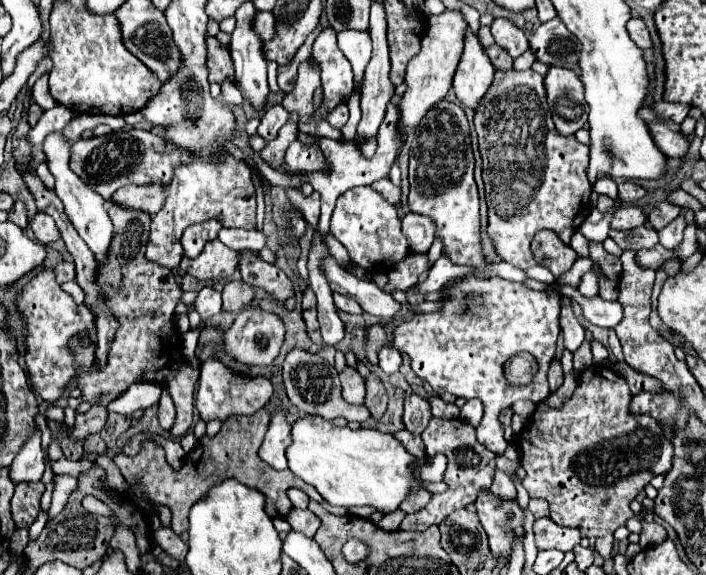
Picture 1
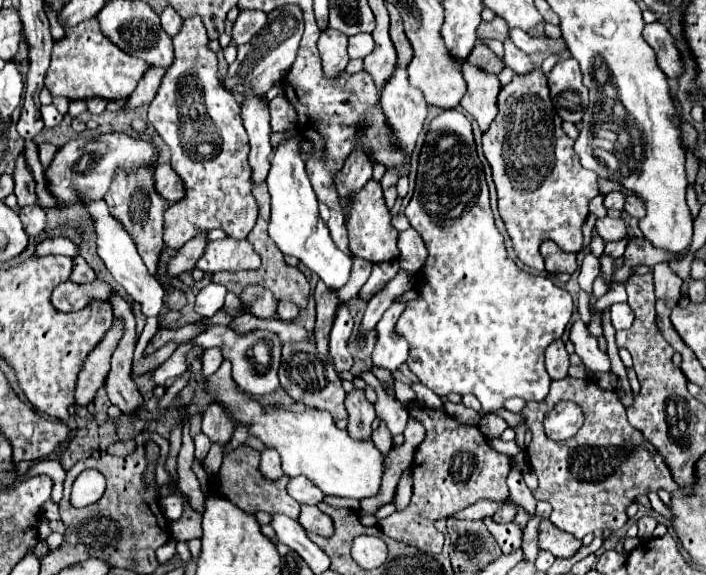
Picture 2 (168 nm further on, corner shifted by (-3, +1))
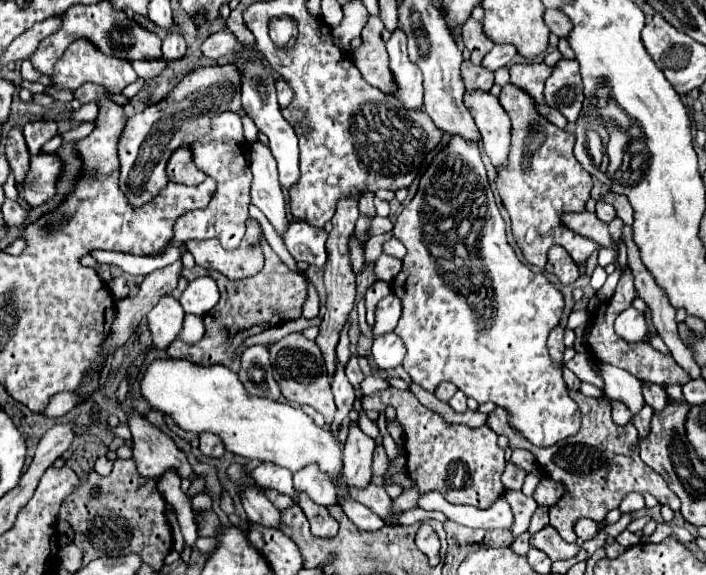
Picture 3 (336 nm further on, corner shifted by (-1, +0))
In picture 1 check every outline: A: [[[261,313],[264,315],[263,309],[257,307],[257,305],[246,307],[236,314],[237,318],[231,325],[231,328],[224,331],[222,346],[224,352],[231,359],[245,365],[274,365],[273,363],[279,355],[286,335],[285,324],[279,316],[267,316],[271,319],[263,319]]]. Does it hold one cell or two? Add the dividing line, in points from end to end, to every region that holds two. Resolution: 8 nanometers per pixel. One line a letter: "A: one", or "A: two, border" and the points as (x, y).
A: one

